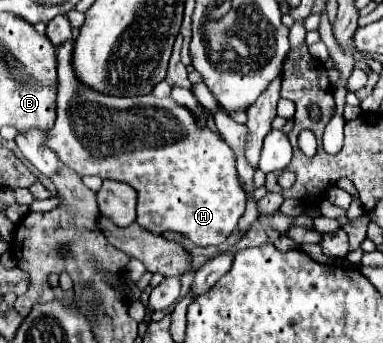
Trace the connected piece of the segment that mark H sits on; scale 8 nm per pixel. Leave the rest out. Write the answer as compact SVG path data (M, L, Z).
M73 42L57 48L57 120L51 128L49 144L63 164L73 168L79 176L101 176L103 180L117 180L133 186L139 194L137 224L153 234L179 232L197 246L219 246L235 230L245 212L247 196L239 186L235 170L235 154L231 146L209 128L199 128L191 112L171 98L133 96L117 98L99 94L77 82L71 66Z

